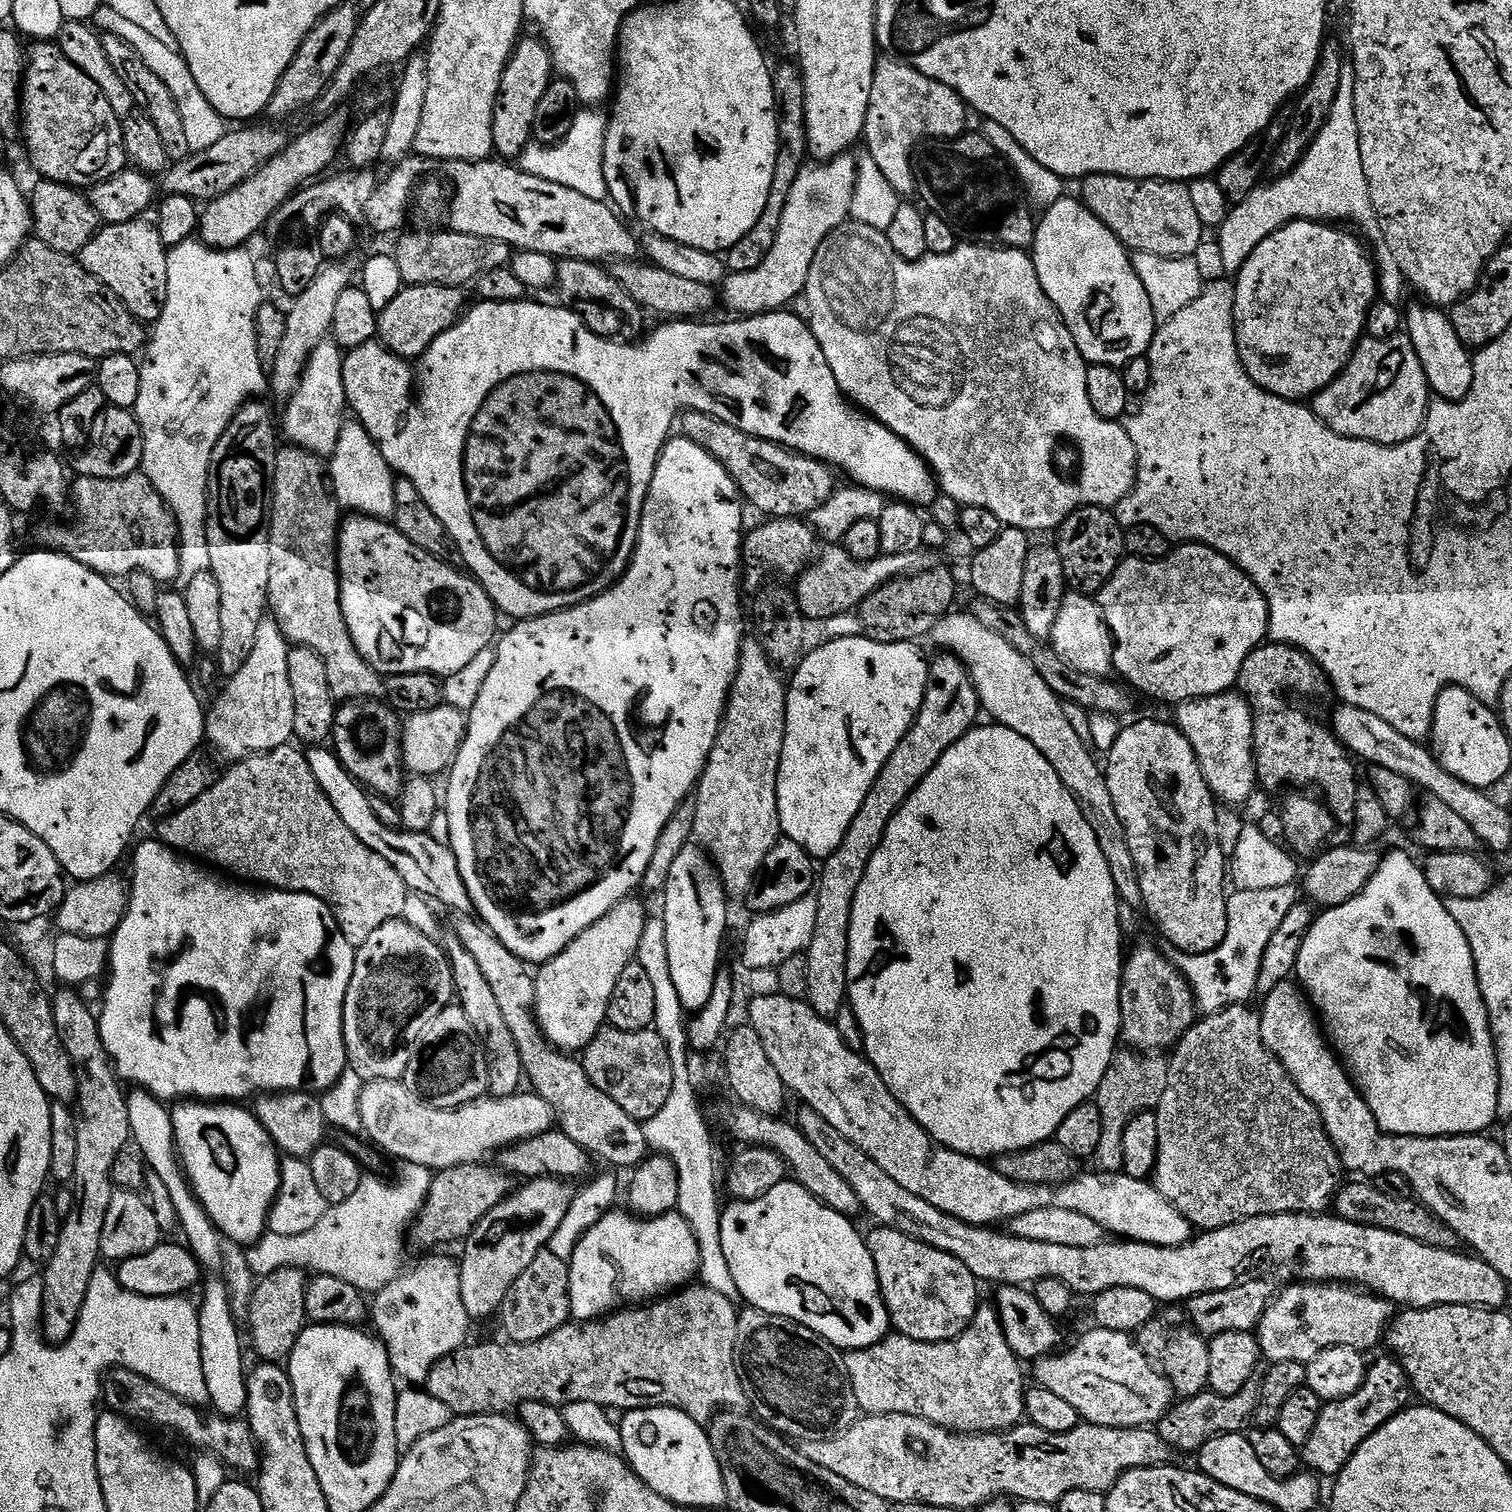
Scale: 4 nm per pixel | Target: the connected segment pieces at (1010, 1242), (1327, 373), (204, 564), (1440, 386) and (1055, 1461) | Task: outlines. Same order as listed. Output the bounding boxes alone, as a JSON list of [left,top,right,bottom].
[[794,1106,1510,1310],[1234,220,1378,402],[135,238,270,581],[1405,303,1474,402],[799,1414,1174,1510]]

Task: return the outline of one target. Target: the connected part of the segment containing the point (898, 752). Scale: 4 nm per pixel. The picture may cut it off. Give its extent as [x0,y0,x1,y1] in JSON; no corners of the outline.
[806,654,982,1018]

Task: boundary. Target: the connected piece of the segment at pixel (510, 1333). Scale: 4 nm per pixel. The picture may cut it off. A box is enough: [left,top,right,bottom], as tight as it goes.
[499,1250,571,1344]

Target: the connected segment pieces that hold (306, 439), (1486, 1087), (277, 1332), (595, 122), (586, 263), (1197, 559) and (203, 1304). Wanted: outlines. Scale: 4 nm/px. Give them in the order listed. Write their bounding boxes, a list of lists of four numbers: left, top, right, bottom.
[[282,339,348,458],[1294,852,1500,1136],[248,1268,309,1362],[518,110,609,201],[554,259,645,338],[1098,544,1268,706],[198,1280,248,1417]]

